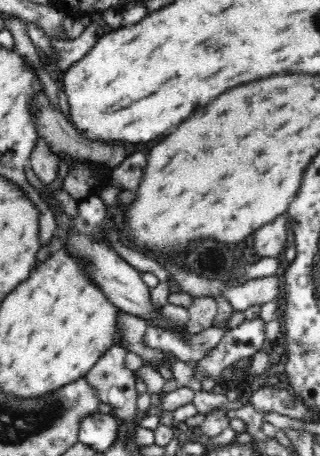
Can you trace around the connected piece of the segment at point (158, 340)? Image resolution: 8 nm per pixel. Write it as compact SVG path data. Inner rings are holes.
M150 326L144 333L144 339L142 340L147 346L160 348L174 355L180 361L196 363L220 343L224 334L225 331L222 328L212 326L203 332L186 338L178 336L172 330L166 330L160 328L160 326Z

